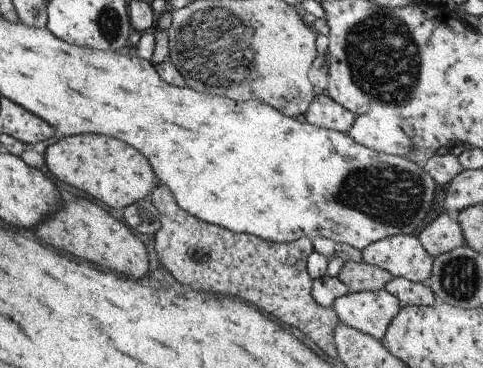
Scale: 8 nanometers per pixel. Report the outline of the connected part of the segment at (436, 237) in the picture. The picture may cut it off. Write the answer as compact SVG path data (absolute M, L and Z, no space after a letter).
M443 213L431 224L424 225L417 236L421 245L433 258L466 243L459 222L449 213Z

